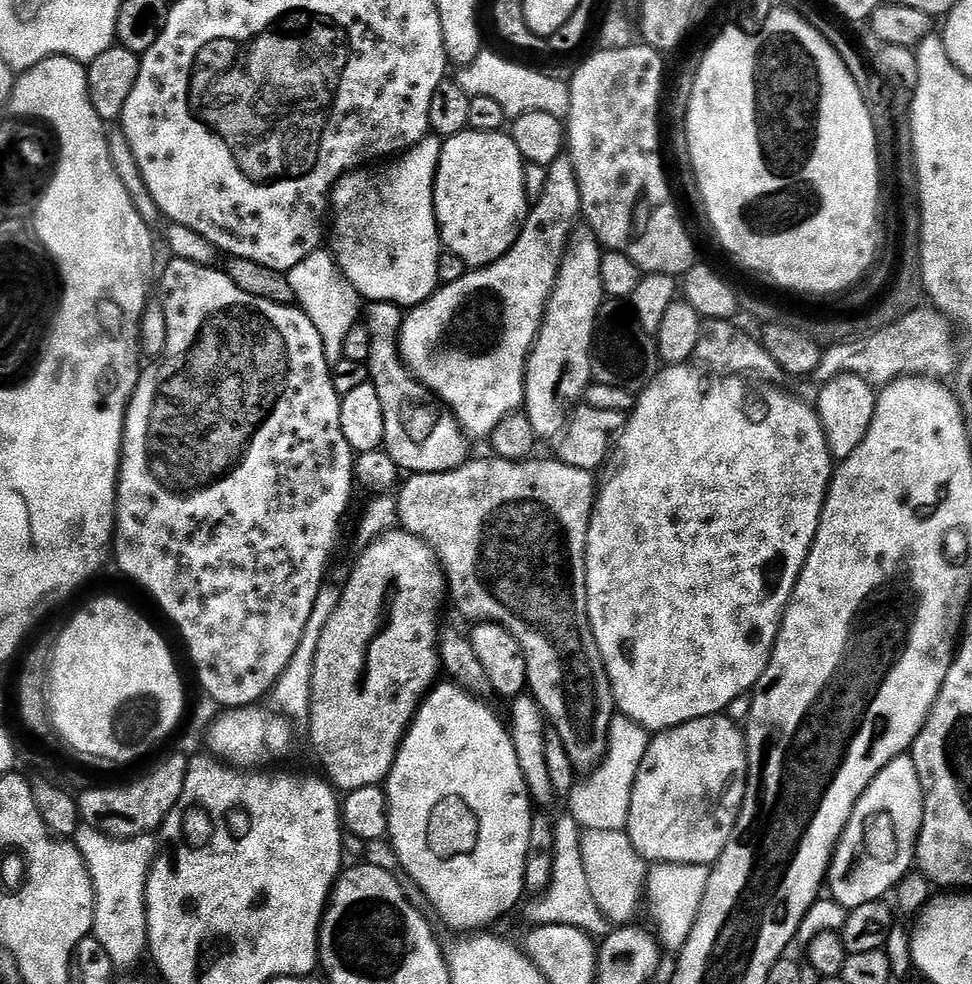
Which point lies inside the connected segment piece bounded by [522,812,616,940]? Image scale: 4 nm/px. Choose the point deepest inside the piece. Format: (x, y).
(568, 892)

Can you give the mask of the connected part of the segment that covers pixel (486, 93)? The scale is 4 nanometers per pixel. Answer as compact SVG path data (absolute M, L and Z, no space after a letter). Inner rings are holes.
M481 51L473 64L465 64L459 69L458 82L467 96L494 98L498 106L509 118L522 116L527 112L545 112L555 116L567 117L570 110L570 90L565 81L555 80L544 72L535 72L532 68L523 68L496 52Z

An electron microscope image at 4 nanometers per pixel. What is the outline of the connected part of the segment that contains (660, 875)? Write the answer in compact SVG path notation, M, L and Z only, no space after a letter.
M652 864L649 867L648 881L644 883L646 912L648 908L652 924L656 927L654 936L665 953L679 954L684 951L706 894L709 871L706 864Z

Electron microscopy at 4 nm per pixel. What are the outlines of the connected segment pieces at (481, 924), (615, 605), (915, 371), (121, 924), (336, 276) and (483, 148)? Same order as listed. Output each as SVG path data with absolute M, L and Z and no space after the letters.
M440 682L435 685L421 699L416 716L412 724L404 733L404 741L400 749L396 751L396 757L388 771L386 781L386 795L388 798L388 836L391 839L394 850L410 878L422 886L426 898L434 906L436 916L444 919L456 930L484 930L495 922L499 916L512 912L525 899L526 889L524 886L524 875L526 874L526 862L530 850L530 830L532 829L532 817L534 815L534 801L528 795L528 787L522 778L522 766L518 766L518 754L514 754L514 742L509 725L503 719L496 717L492 708L487 708L483 699L477 698L466 689L461 688L455 682Z
M674 364L665 367L657 376L655 382L648 385L643 392L639 393L635 408L628 416L628 424L624 428L619 441L614 449L610 464L612 473L608 476L608 481L601 483L596 497L596 507L592 509L592 521L588 527L588 551L585 555L586 562L586 590L588 591L588 621L592 627L592 633L596 639L596 645L600 651L600 657L604 663L604 669L608 675L608 681L612 687L612 696L616 699L616 707L619 715L629 716L636 724L641 724L650 734L657 732L669 732L672 728L682 726L686 722L694 722L698 718L707 716L719 716L727 713L730 702L739 696L747 696L755 689L756 684L762 678L766 666L772 657L772 651L776 645L776 639L780 633L780 623L784 620L784 612L788 609L789 600L793 599L796 583L800 577L800 571L804 569L806 558L812 549L812 543L816 537L816 531L822 518L824 503L828 497L828 485L832 482L834 475L834 461L826 436L822 430L820 416L811 403L803 404L800 400L795 400L792 396L786 396L776 391L768 390L765 396L755 396L747 388L745 381L740 378L709 378L699 371L691 372L688 364Z
M928 306L905 311L901 316L904 316L901 320L886 325L881 332L873 331L857 344L841 342L825 347L814 374L817 385L829 384L839 376L857 376L870 385L883 386L904 377L944 378L940 376L947 372L949 375L954 368L952 338L948 334L949 321Z
M81 826L75 834L74 843L82 854L84 865L88 867L96 891L96 940L106 946L106 954L110 954L117 966L145 959L148 951L148 915L144 905L144 891L148 885L152 861L158 855L157 837L149 834L133 840L111 840L101 832Z
M328 250L310 254L310 258L302 258L302 262L298 262L298 266L291 268L286 275L290 282L293 301L300 311L307 314L310 322L314 322L314 330L318 330L322 338L322 346L329 365L338 363L339 360L344 359L346 334L350 334L350 330L362 316L360 293L344 277L342 270L336 265L335 256Z
M465 130L444 140L444 149L436 171L434 206L436 224L440 228L440 242L447 251L458 254L469 268L485 268L501 260L512 249L526 222L530 205L526 198L524 169L526 161L514 146L511 135L499 132L474 132Z

